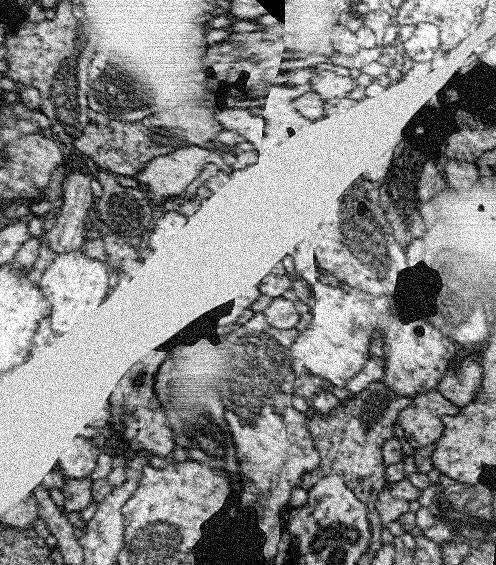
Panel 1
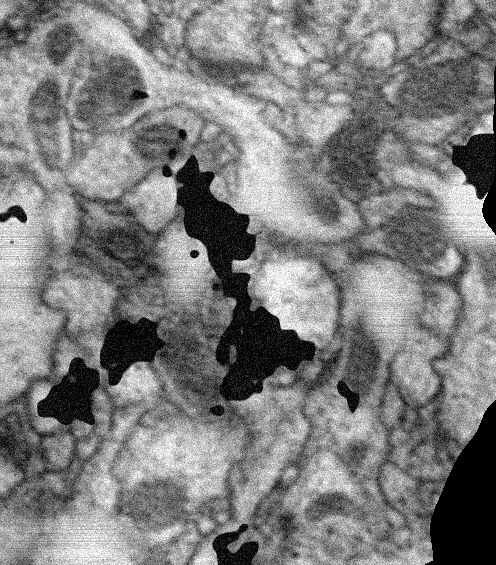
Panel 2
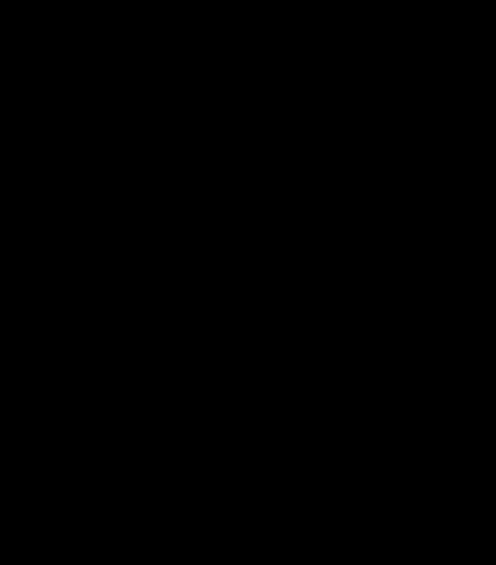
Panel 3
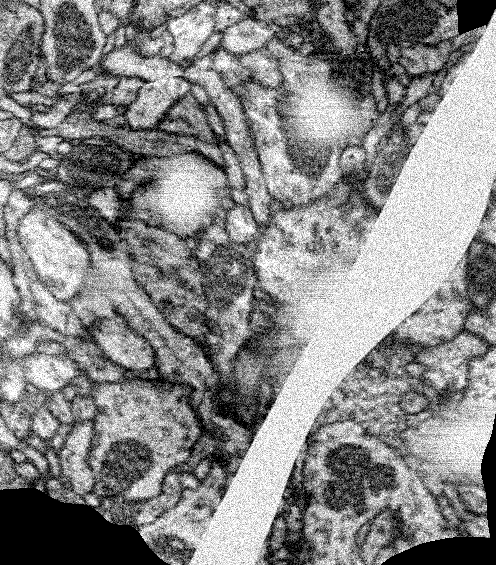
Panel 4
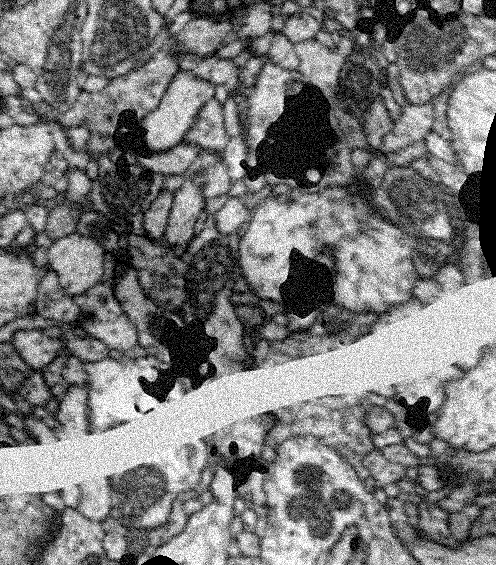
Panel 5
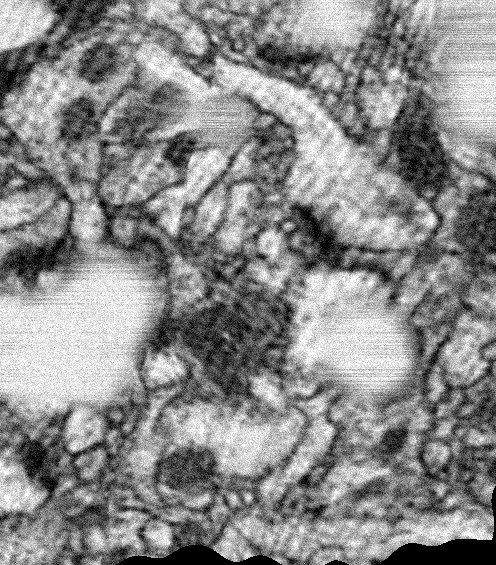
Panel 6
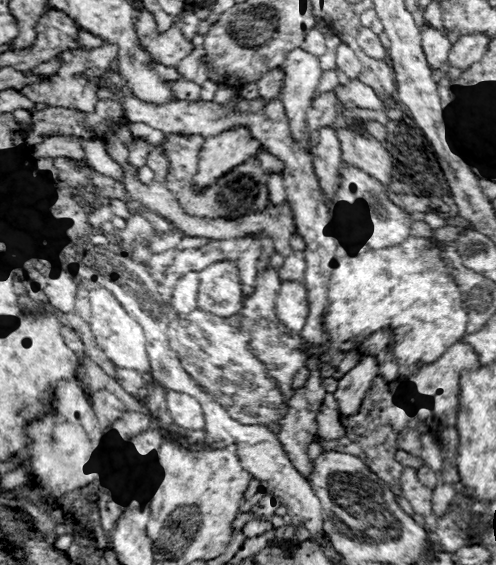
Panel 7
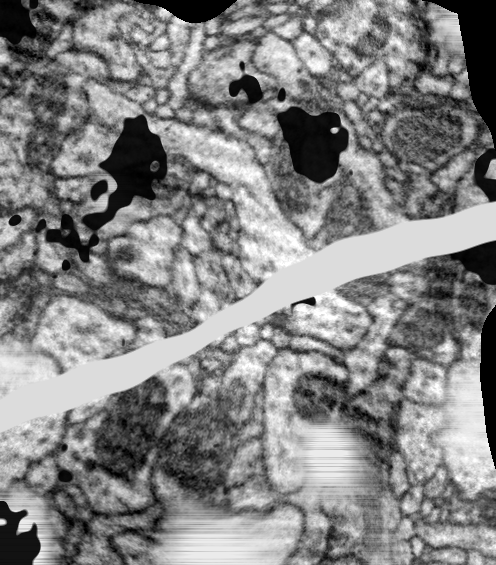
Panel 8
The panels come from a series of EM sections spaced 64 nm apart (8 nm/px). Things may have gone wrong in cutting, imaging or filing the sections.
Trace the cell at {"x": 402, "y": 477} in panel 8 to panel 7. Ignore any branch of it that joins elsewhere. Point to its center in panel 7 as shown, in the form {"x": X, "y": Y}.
{"x": 408, "y": 441}

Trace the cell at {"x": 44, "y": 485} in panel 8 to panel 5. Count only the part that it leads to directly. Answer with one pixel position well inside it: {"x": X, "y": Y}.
{"x": 52, "y": 303}

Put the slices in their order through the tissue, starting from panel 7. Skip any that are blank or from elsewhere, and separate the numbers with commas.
7, 4, 5, 1, 2, 6, 8

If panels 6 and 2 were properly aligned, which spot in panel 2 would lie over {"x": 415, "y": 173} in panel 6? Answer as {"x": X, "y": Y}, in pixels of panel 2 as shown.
{"x": 341, "y": 180}

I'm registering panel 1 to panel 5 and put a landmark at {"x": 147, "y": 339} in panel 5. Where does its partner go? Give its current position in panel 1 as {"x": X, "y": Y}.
{"x": 188, "y": 443}

